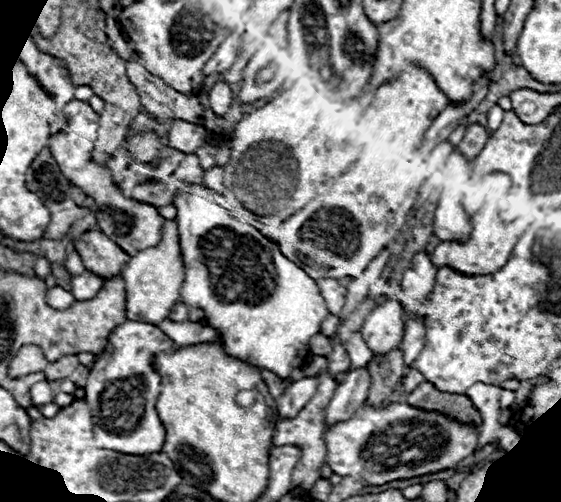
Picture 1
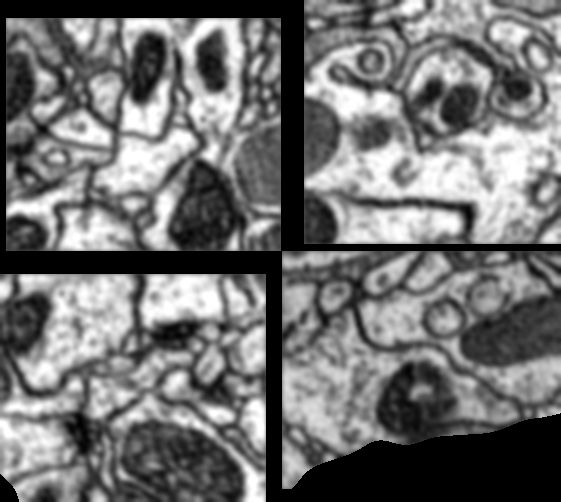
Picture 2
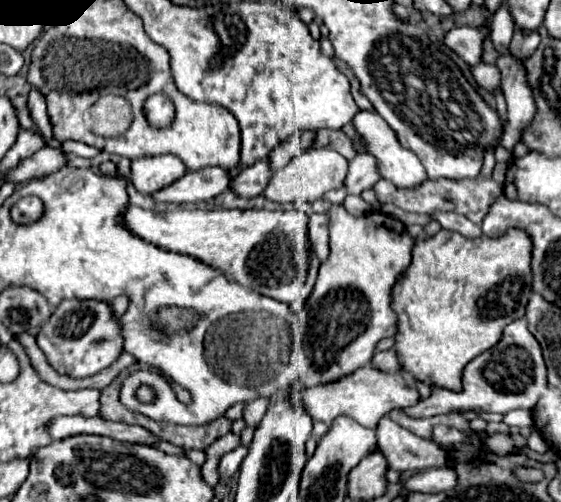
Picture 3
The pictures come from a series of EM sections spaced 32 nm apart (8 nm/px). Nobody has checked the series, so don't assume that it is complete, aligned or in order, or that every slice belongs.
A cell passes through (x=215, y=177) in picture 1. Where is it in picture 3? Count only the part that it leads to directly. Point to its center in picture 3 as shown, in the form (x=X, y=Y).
(x=254, y=413)

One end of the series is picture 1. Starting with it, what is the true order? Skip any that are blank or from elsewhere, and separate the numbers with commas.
1, 2, 3

